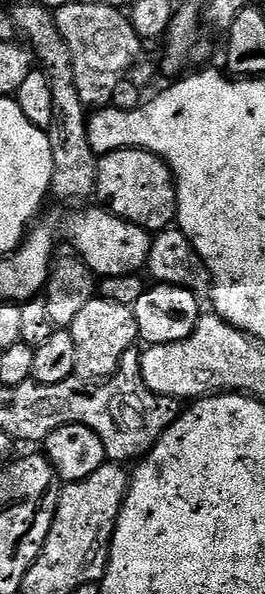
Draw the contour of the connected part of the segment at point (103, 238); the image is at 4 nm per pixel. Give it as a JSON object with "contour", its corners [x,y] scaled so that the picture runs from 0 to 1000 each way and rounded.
{"contour":[[[400,347],[328,348],[253,369],[253,402],[362,465],[423,470],[536,458],[570,426],[574,397],[543,382],[430,362]]]}

